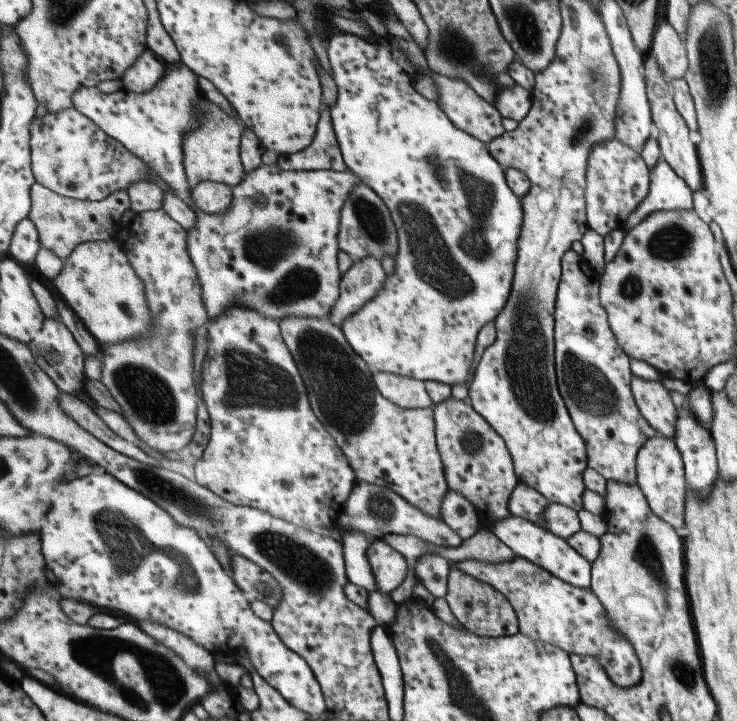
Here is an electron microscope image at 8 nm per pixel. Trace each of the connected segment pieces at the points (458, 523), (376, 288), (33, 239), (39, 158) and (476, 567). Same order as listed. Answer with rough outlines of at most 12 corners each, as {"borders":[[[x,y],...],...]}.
{"borders":[[[449,489],[442,519],[472,539],[482,528],[478,509]],[[379,258],[357,260],[343,274],[331,311],[341,326],[383,290]],[[29,217],[11,240],[10,256],[31,266],[41,247],[39,231]],[[76,108],[35,117],[35,178],[102,201],[153,180],[176,194]],[[516,555],[457,566],[515,608],[520,632],[595,656],[621,688],[641,680],[593,588]]]}

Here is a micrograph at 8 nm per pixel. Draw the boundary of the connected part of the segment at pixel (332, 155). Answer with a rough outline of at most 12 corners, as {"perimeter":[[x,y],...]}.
{"perimeter":[[323,109],[311,146],[281,156],[286,171],[350,170]]}

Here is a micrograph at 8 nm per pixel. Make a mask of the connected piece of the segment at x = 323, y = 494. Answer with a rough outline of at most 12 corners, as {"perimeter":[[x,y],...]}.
{"perimeter":[[280,322],[208,325],[194,478],[339,538],[359,481]]}

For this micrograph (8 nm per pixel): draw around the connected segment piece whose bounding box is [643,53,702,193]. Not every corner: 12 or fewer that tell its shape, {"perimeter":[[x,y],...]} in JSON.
{"perimeter":[[655,58],[643,63],[644,89],[660,158],[702,190],[688,128]]}

